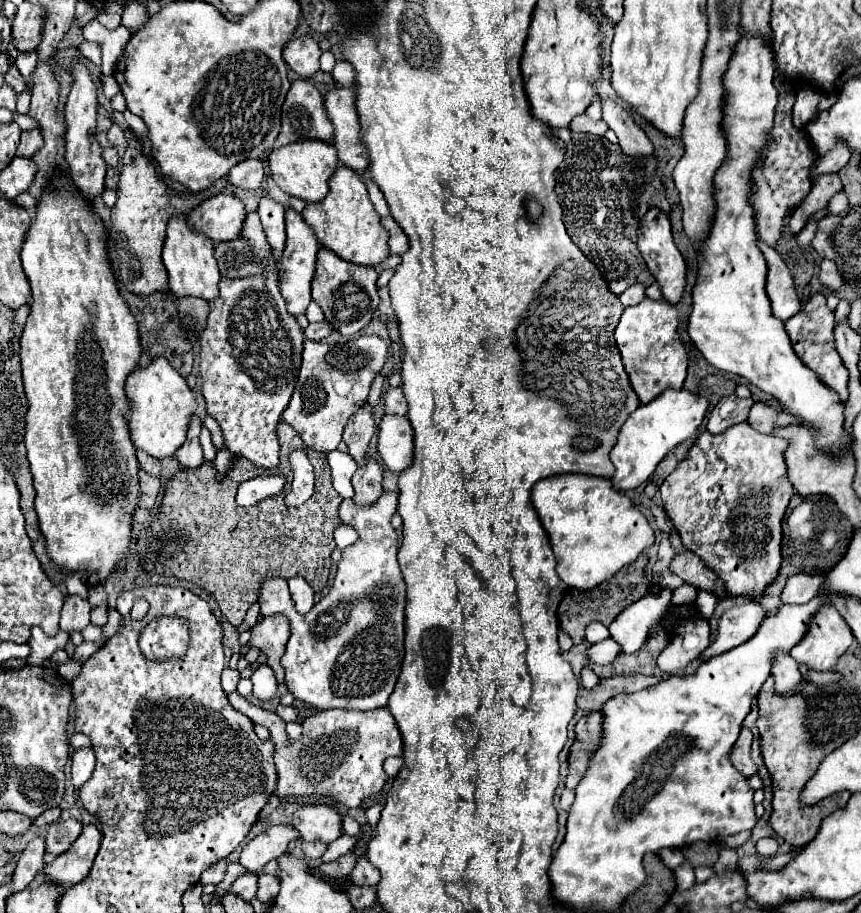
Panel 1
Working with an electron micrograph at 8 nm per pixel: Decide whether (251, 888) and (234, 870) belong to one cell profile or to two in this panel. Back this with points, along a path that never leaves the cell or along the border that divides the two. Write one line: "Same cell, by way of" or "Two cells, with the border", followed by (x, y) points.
Two cells, with the border (225, 892), (233, 884), (233, 881), (235, 881), (235, 879), (239, 877), (239, 875), (245, 874), (246, 872)

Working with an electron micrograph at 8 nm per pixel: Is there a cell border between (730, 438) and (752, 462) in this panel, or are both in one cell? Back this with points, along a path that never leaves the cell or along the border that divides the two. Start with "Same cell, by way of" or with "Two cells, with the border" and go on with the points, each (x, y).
Same cell, by way of (733, 455), (753, 457)

